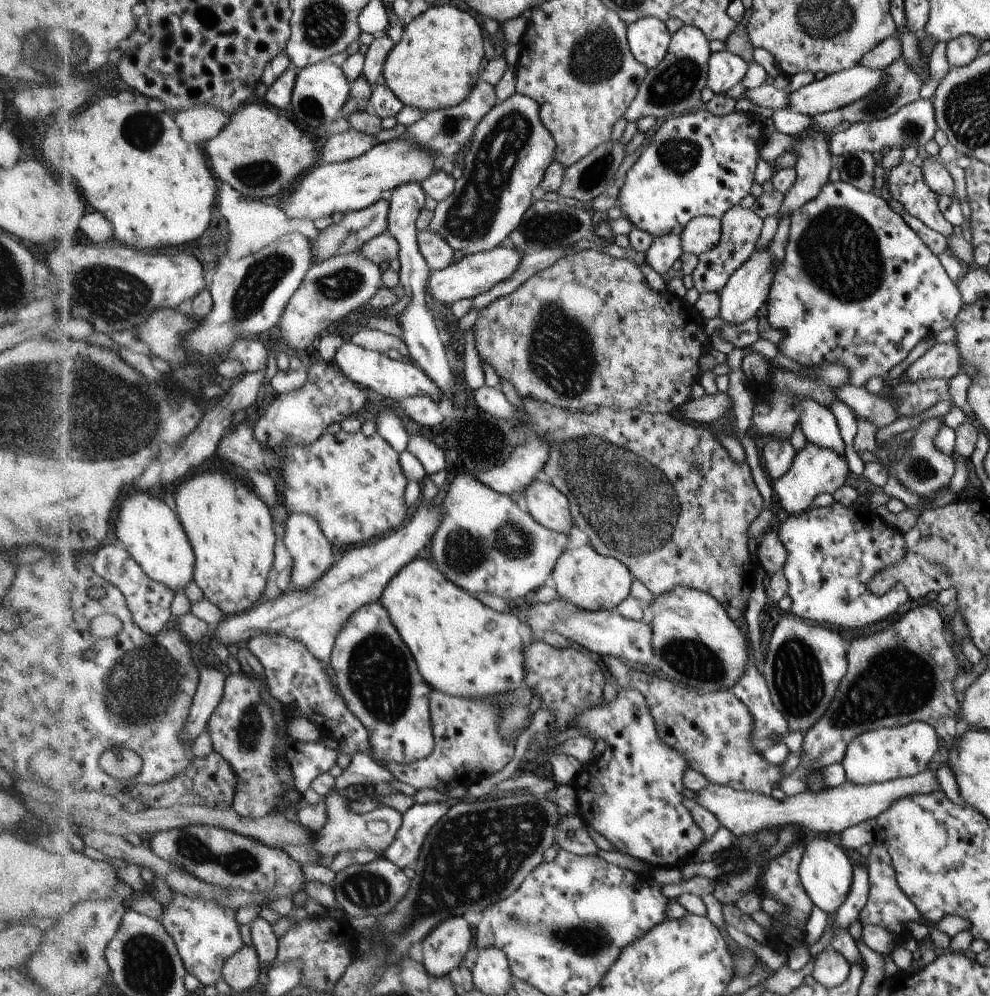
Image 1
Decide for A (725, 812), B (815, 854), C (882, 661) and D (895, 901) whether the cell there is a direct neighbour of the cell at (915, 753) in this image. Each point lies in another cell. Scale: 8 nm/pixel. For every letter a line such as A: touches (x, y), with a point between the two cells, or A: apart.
A: touches (886, 780)
B: apart
C: touches (895, 726)
D: apart

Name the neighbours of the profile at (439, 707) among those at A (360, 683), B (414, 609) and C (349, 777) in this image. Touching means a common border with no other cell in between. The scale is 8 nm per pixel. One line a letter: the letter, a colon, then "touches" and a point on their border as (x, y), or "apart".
A: touches (432, 736)
B: touches (470, 696)
C: touches (385, 767)

